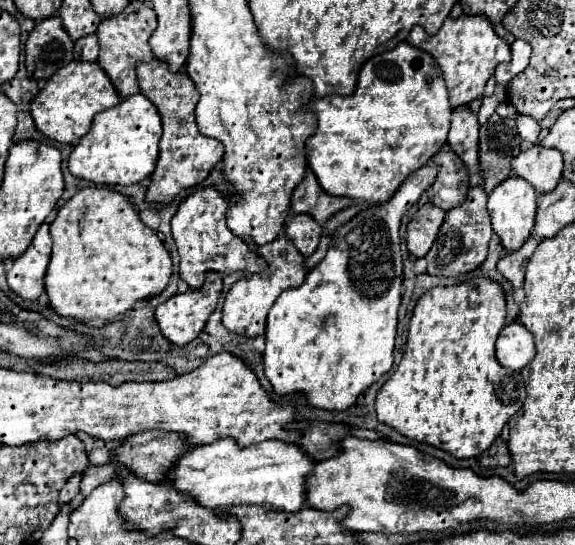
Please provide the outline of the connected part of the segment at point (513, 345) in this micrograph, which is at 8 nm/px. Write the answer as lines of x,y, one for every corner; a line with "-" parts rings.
519,322
507,324
497,338
495,356
501,366
511,370
521,370
535,358
533,334

